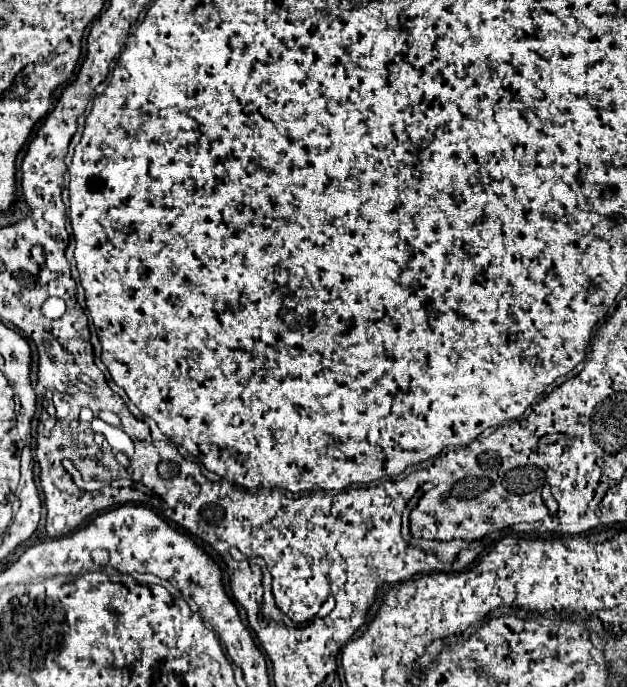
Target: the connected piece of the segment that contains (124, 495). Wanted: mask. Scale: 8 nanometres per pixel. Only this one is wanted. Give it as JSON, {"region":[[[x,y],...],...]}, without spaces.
{"region":[[[41,444],[36,447],[36,458],[34,455],[35,464],[34,467],[34,481],[41,500],[44,500],[45,506],[42,508],[41,519],[39,523],[39,529],[43,530],[46,522],[47,515],[47,535],[49,537],[61,537],[61,535],[67,535],[71,533],[75,527],[79,527],[89,515],[97,513],[97,511],[103,511],[103,509],[109,509],[113,505],[123,505],[123,503],[129,503],[129,491],[133,489],[135,493],[135,487],[121,487],[121,489],[115,489],[115,487],[103,487],[101,491],[95,491],[95,493],[85,493],[81,491],[73,479],[69,477],[69,473],[61,467],[61,463],[57,463],[57,455],[51,455],[49,451],[41,450]]]}

